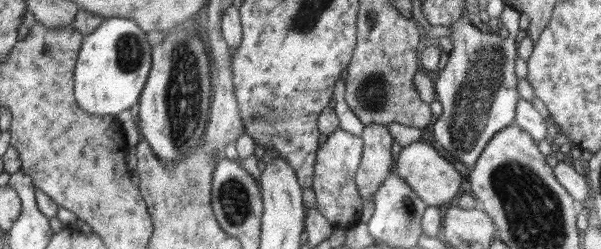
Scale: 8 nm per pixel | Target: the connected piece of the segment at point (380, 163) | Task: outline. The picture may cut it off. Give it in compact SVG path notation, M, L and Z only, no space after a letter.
M369 124L364 127L362 156L355 174L355 183L361 199L373 198L382 186L393 164L393 137L386 125Z

